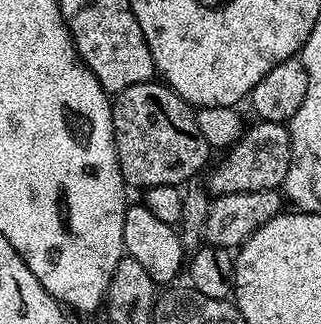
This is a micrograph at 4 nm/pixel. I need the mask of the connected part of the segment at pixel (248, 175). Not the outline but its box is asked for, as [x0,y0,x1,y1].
[207,122,291,196]

